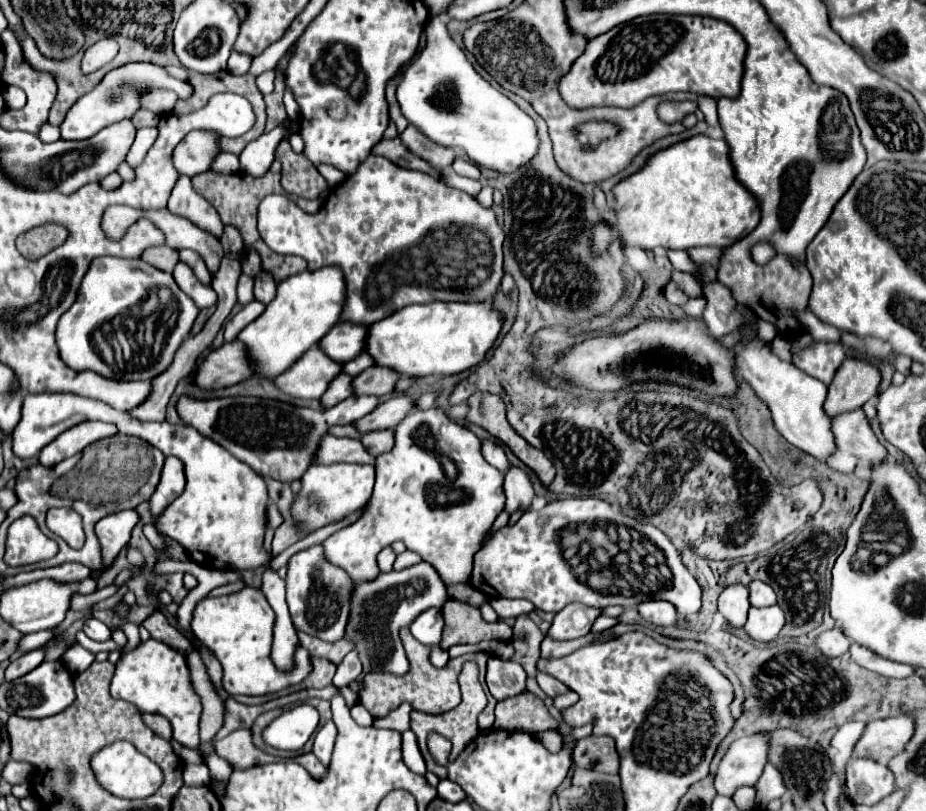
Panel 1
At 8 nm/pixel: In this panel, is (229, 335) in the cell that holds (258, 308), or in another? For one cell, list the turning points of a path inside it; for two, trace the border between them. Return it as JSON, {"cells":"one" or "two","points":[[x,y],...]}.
{"cells":"one","points":[[240,317]]}

